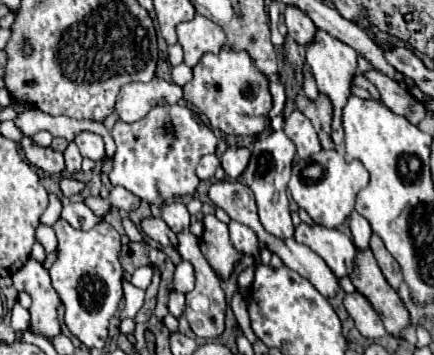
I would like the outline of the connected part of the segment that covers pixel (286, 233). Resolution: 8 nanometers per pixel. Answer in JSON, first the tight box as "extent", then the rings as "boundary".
{"extent":[242,130,296,238],"boundary":[[[284,130],[272,132],[268,138],[258,140],[252,146],[252,158],[248,168],[242,174],[242,180],[248,184],[248,188],[256,196],[258,204],[258,216],[268,234],[274,234],[276,238],[292,238],[294,226],[288,210],[288,196],[286,196],[286,184],[292,170],[292,158],[296,156],[294,142],[284,134]]]}

